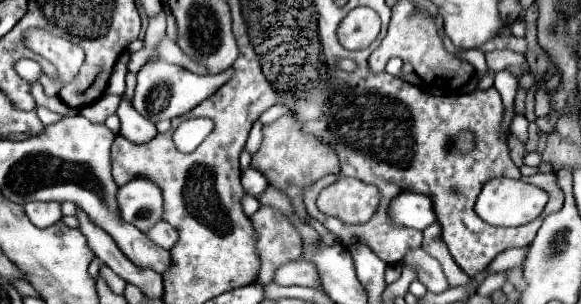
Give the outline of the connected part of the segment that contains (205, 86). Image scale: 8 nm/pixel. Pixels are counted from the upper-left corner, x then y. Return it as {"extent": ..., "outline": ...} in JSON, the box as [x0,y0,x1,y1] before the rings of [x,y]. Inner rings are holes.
{"extent":[136,58,234,122],"outline":[[[154,58],[152,62],[144,64],[138,72],[138,86],[136,86],[138,88],[138,112],[150,118],[152,122],[182,116],[190,112],[194,106],[198,106],[202,100],[206,100],[210,94],[214,94],[232,76],[234,76],[234,68],[228,68],[214,76],[196,76],[182,66],[170,64],[162,58]]]}

